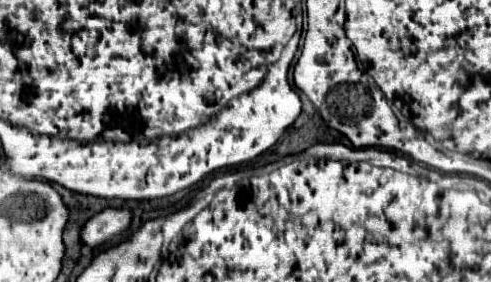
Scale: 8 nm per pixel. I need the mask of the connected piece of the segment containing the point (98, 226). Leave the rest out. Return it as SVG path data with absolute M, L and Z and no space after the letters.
M104 209L84 223L80 229L80 243L86 247L98 247L110 241L114 235L128 229L132 219L130 209Z

